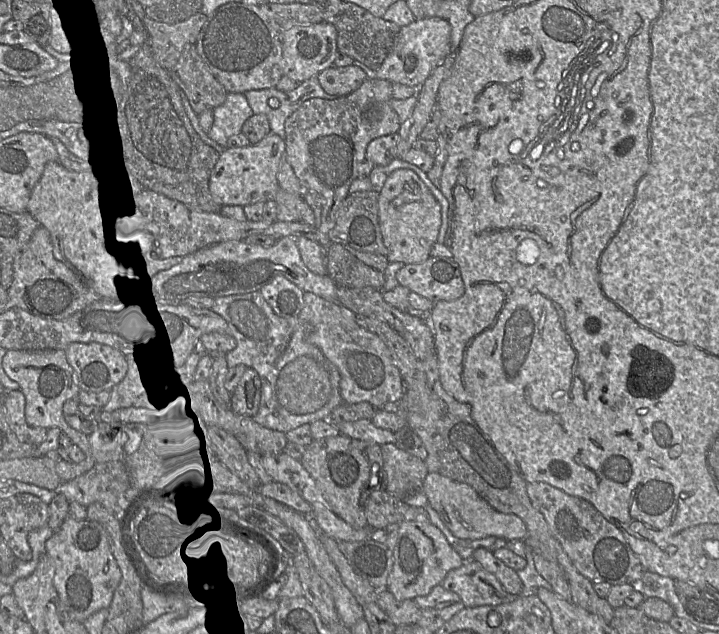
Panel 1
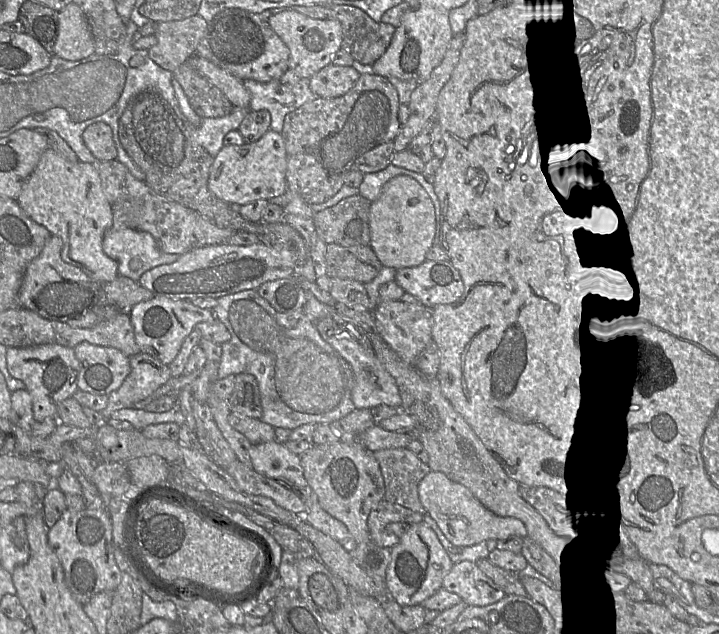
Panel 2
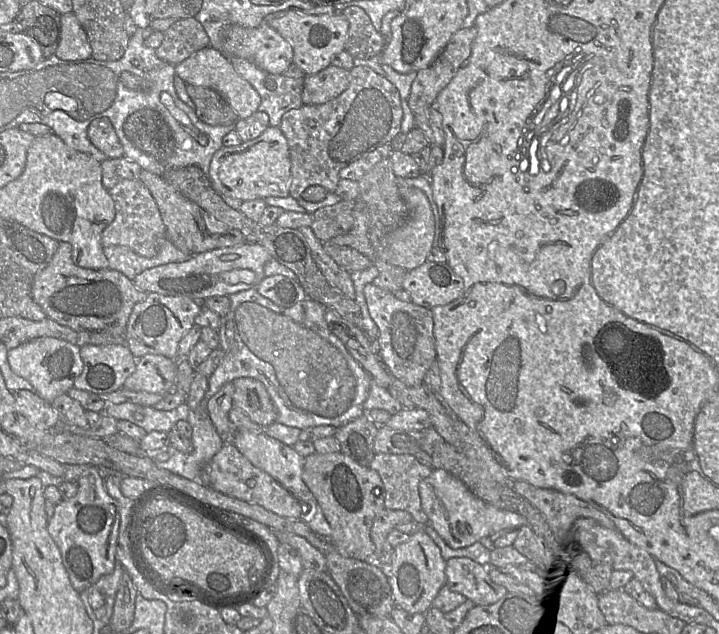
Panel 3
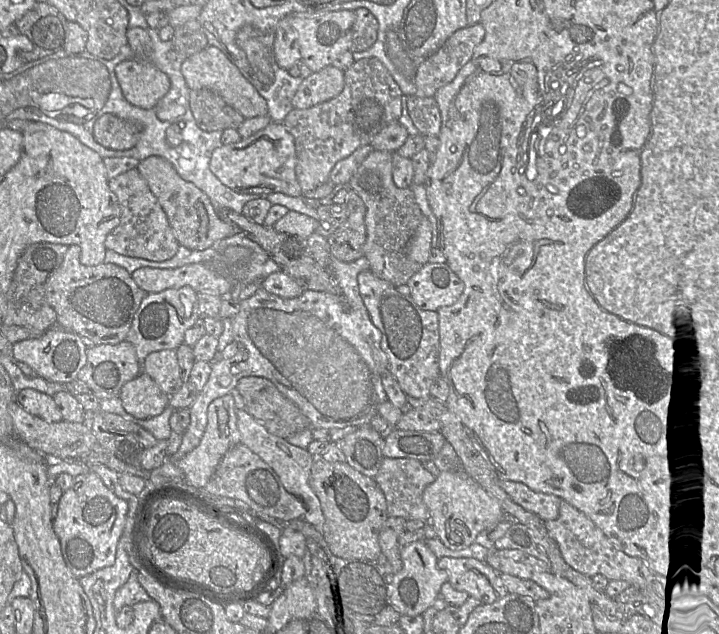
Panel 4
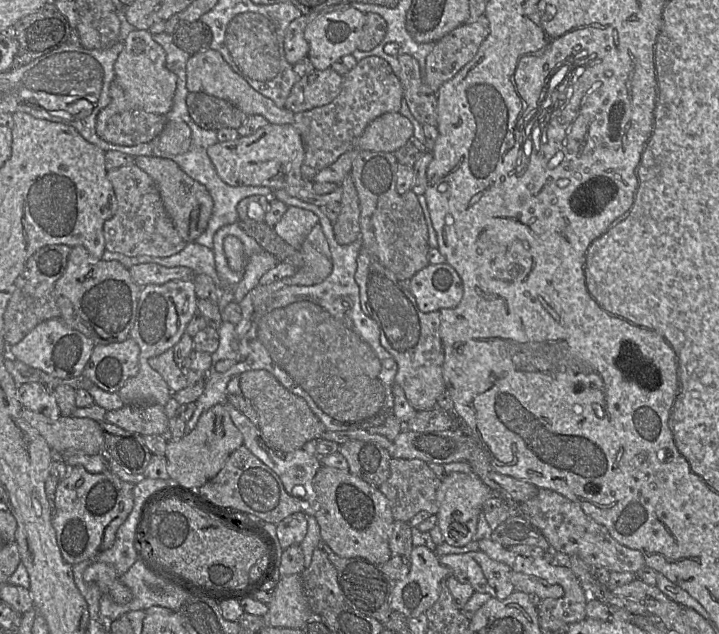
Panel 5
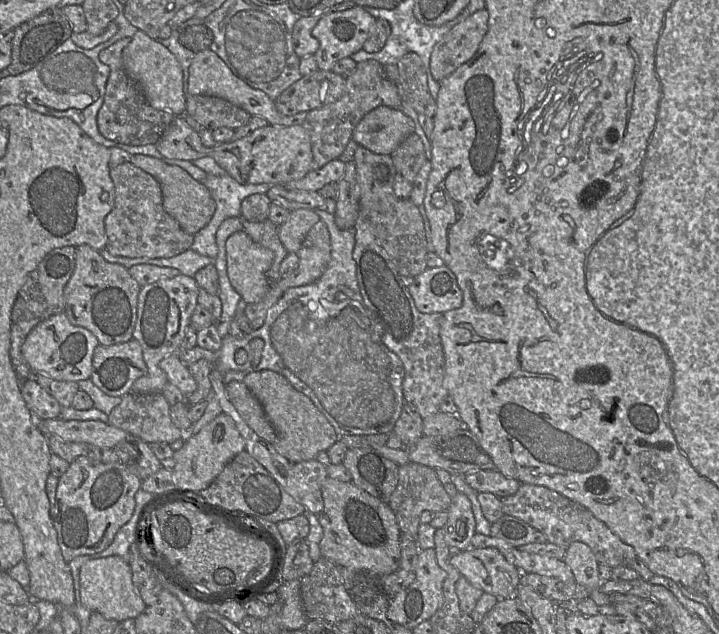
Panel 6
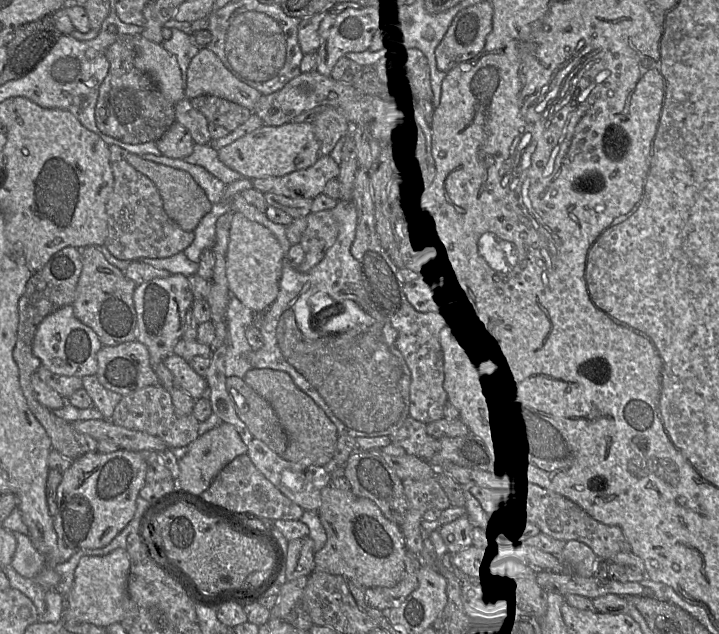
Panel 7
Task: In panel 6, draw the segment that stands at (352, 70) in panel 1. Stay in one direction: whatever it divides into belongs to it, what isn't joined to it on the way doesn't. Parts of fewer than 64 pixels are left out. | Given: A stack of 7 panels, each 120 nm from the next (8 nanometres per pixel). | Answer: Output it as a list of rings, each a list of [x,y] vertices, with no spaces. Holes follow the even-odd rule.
[[[317,69],[302,76],[274,101],[283,115],[309,112],[337,101],[344,92],[345,78],[332,70]]]

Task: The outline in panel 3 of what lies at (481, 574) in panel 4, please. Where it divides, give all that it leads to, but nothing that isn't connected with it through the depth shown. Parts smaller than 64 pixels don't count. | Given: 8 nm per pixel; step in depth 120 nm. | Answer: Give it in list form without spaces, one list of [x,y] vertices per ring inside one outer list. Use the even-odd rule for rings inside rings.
[[[452,557],[446,561],[446,585],[450,590],[473,601],[475,605],[493,604],[508,590],[491,580],[488,567],[468,557]]]

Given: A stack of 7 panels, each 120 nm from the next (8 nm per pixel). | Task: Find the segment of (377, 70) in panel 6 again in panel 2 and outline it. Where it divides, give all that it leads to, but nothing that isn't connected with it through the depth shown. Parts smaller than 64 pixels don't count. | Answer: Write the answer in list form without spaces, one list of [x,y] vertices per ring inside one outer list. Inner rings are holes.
[[[362,73],[345,95],[335,98],[317,97],[288,113],[284,118],[281,133],[287,153],[288,190],[301,194],[304,190],[316,189],[324,192],[328,198],[334,196],[342,188],[345,177],[362,155],[395,139],[401,128],[398,120],[399,105],[398,92],[387,77]]]

